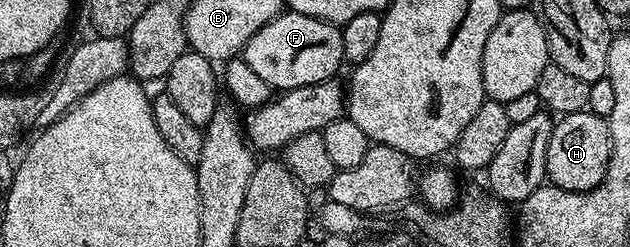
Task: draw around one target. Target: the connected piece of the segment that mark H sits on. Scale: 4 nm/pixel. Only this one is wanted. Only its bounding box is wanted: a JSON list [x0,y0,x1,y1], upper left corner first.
[546,109,612,194]

